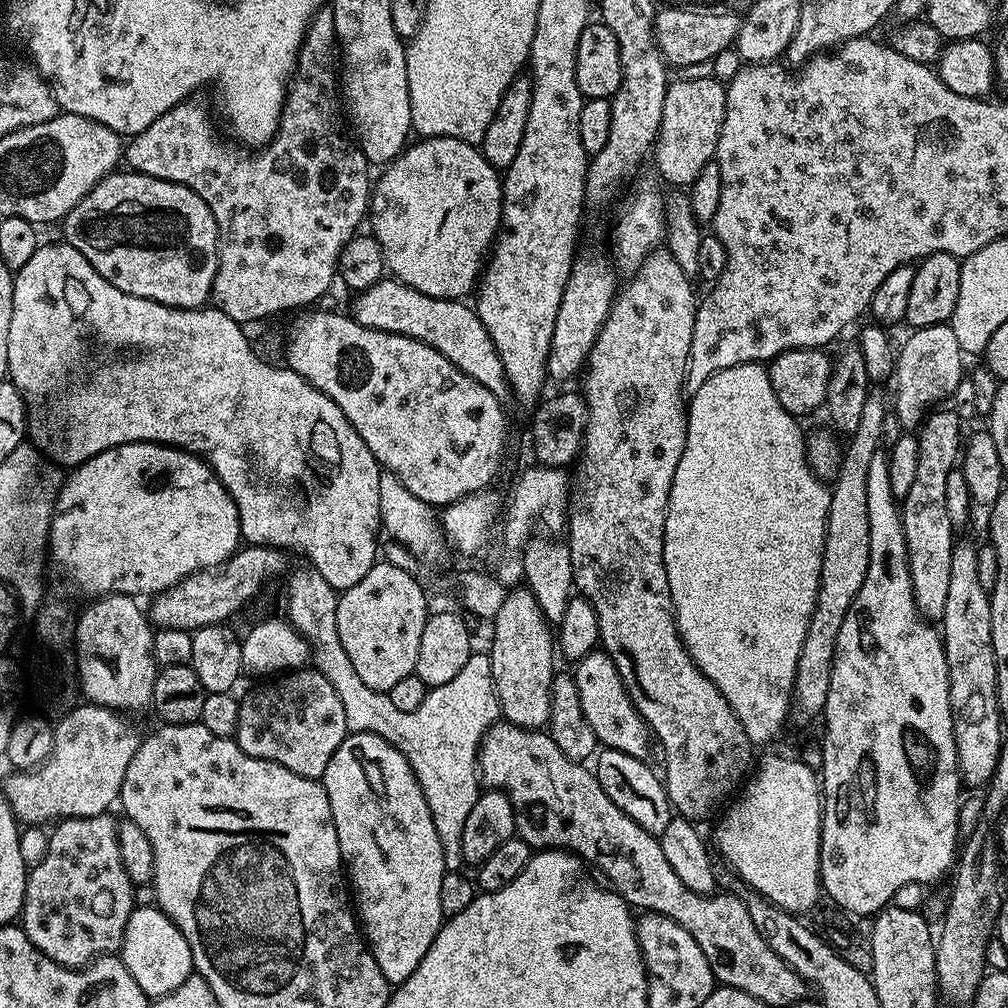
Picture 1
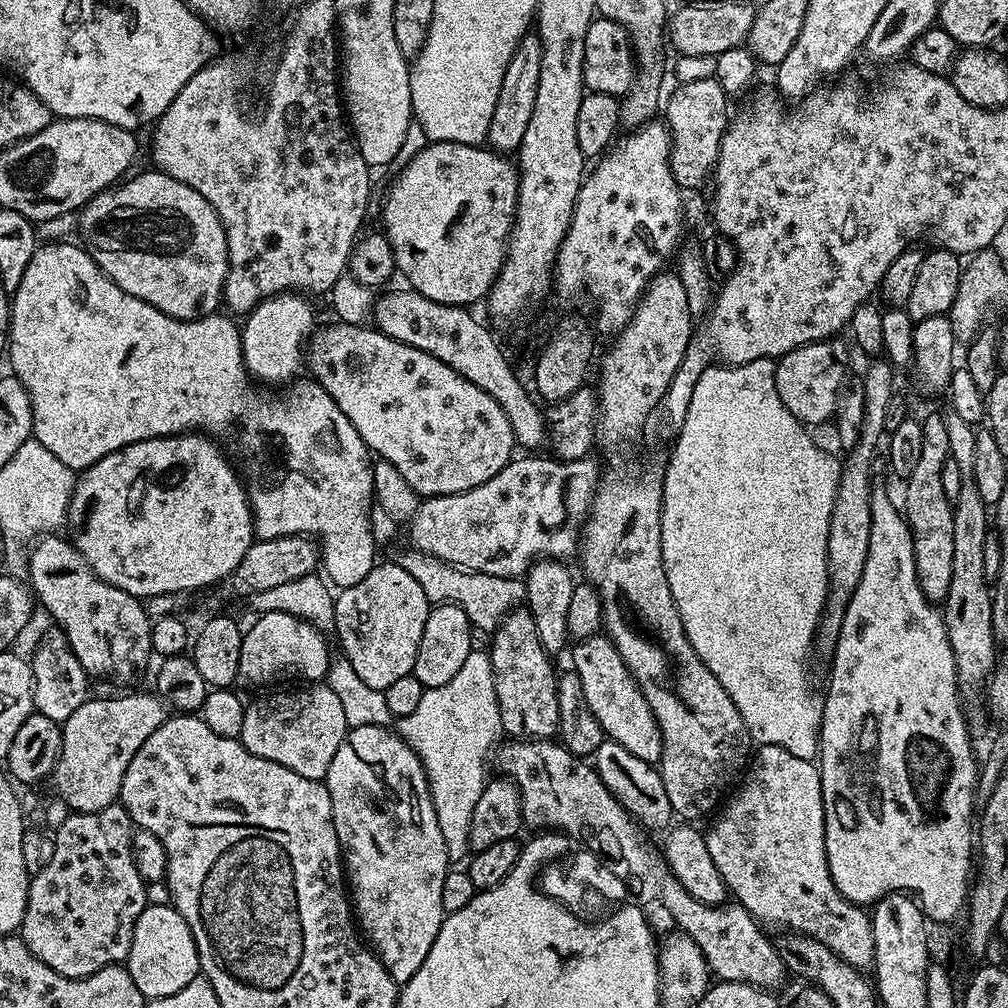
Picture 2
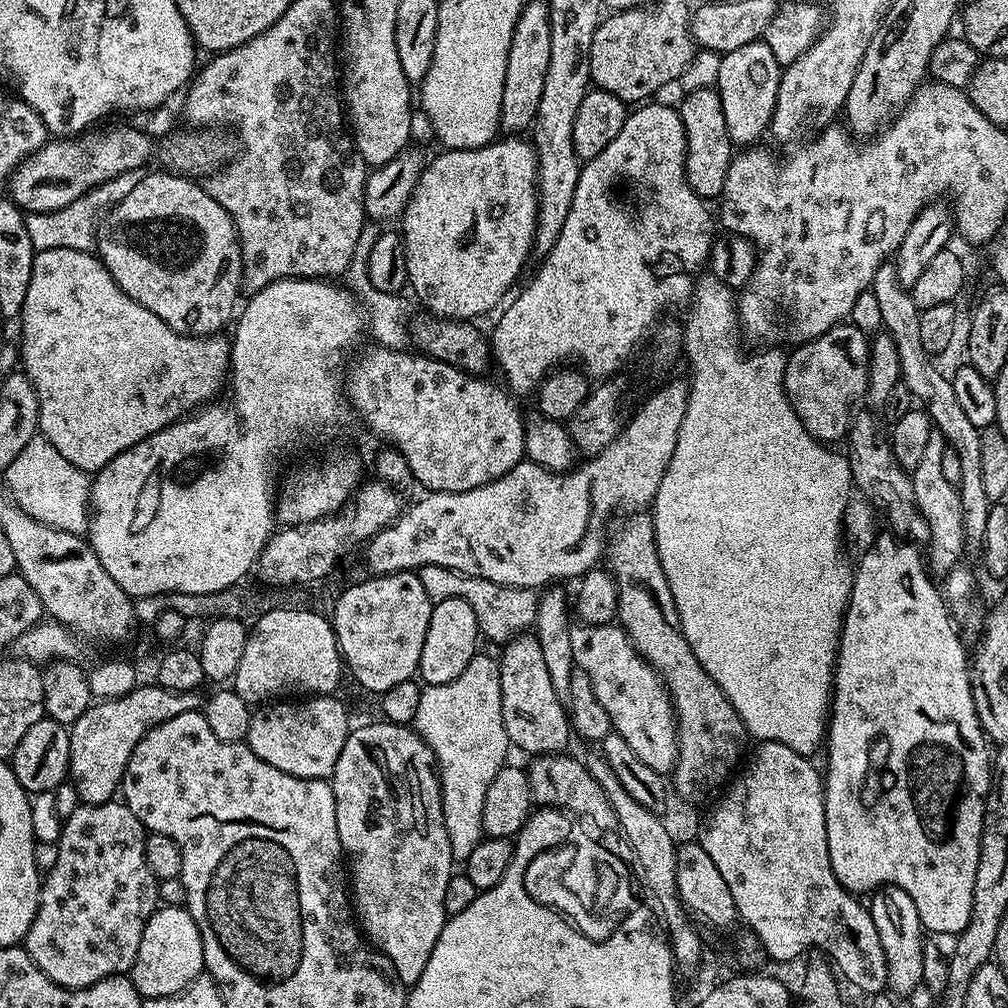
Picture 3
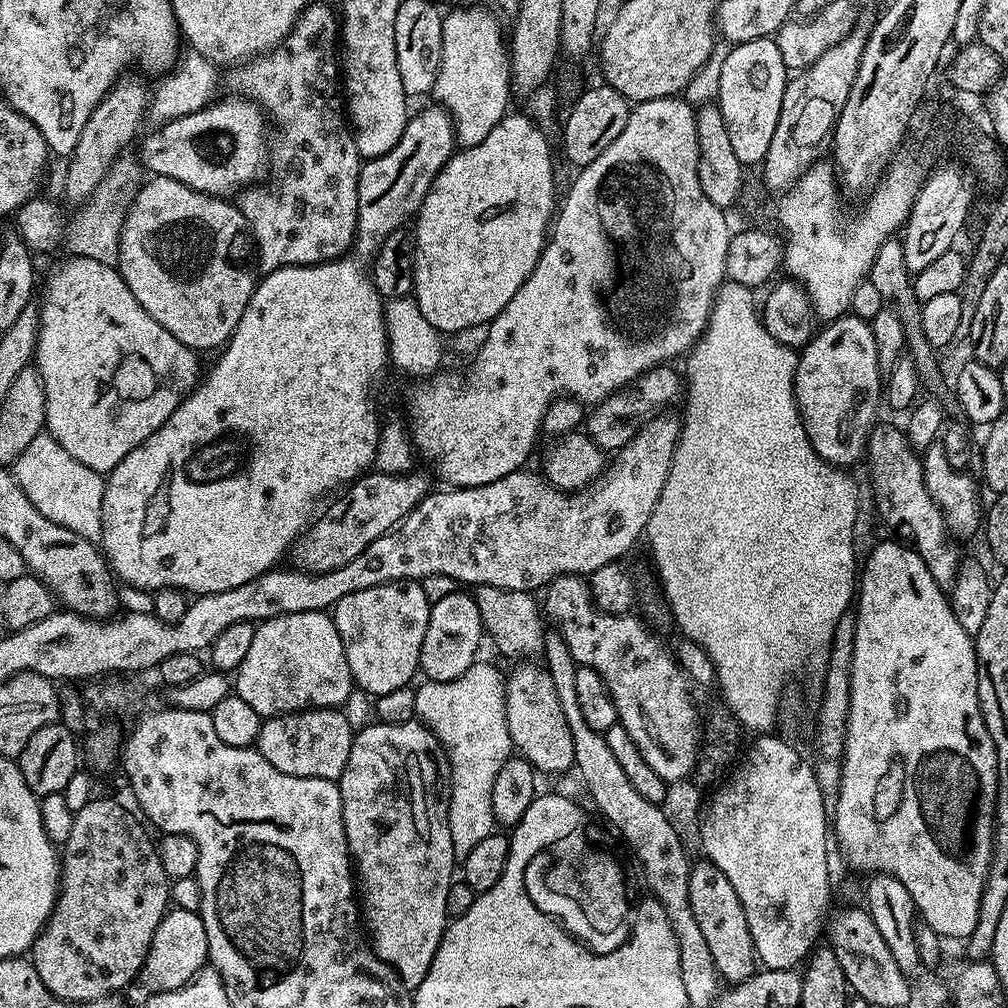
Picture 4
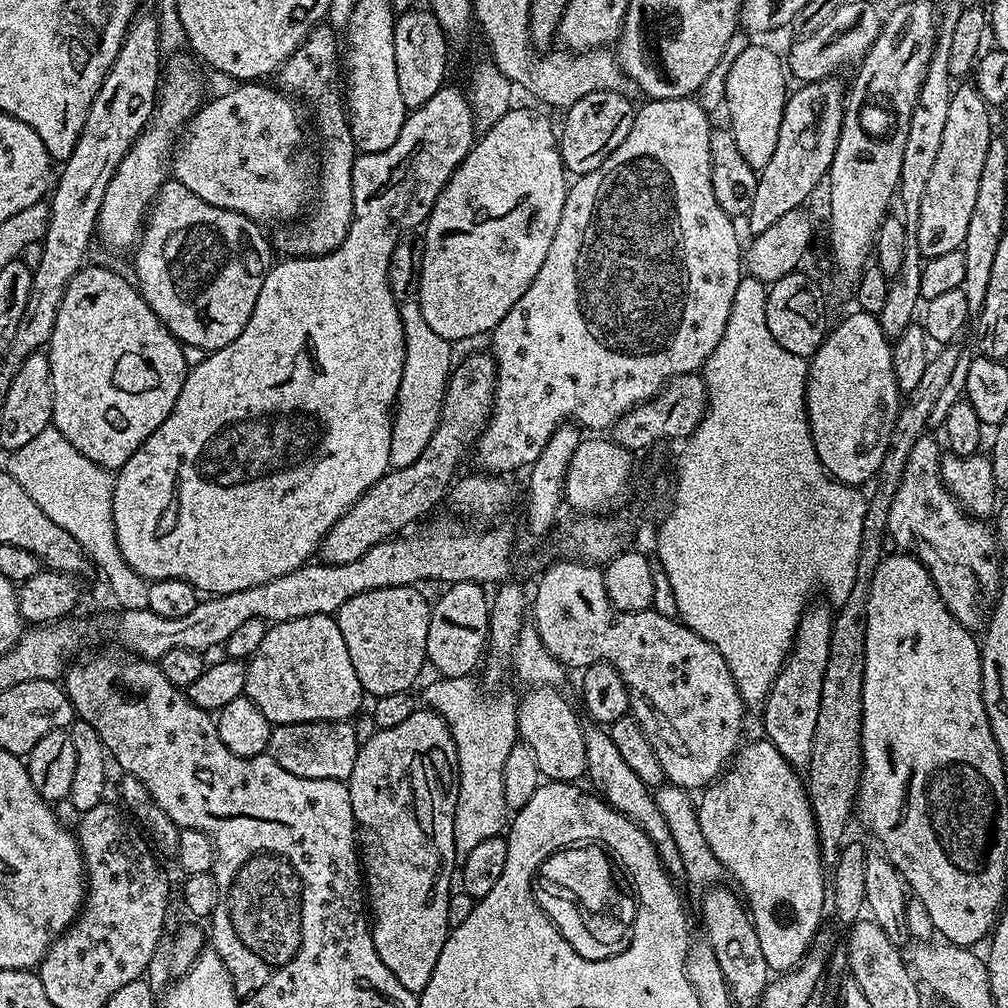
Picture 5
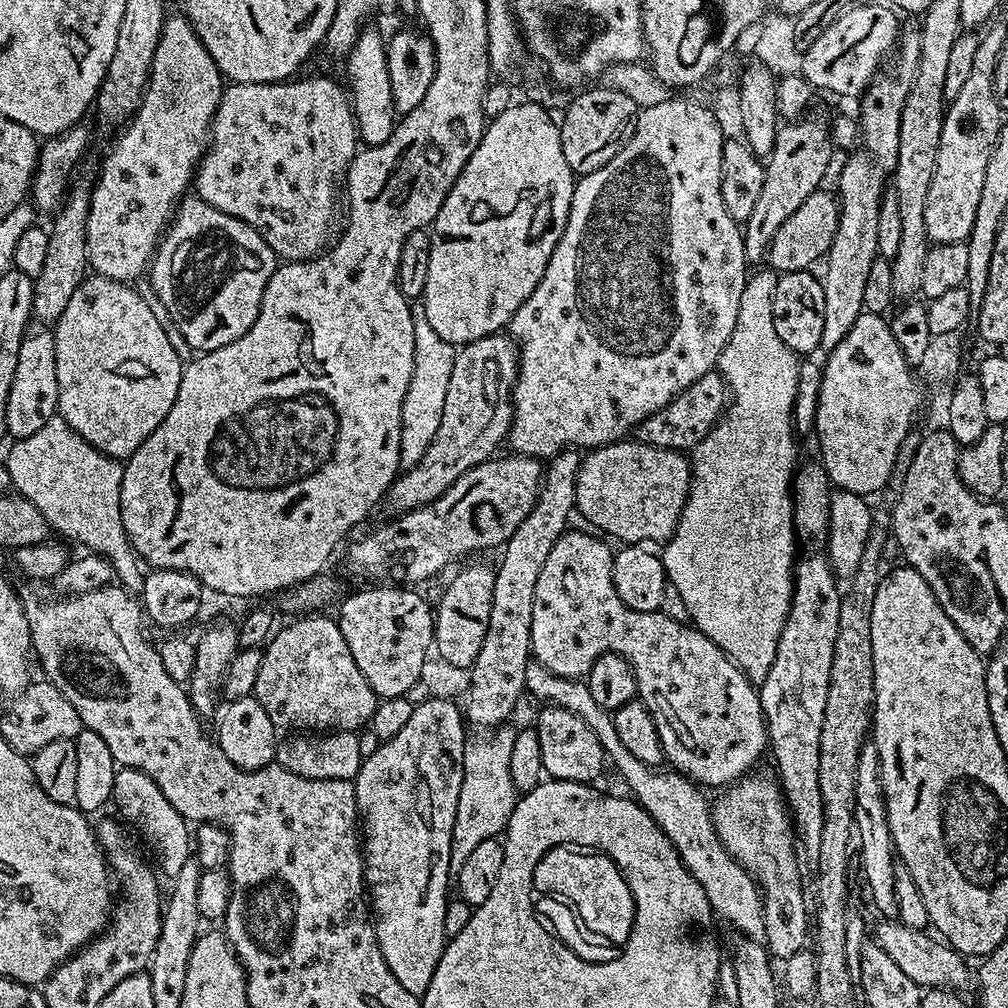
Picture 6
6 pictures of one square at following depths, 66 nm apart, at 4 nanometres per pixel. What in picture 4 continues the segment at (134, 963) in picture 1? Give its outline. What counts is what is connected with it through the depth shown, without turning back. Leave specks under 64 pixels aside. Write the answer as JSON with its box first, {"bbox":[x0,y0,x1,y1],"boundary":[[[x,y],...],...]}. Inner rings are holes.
{"bbox":[142,907,208,992],"boundary":[[[169,907],[154,930],[150,950],[142,969],[142,984],[152,992],[169,992],[186,986],[208,964],[208,943],[206,926],[199,911]]]}

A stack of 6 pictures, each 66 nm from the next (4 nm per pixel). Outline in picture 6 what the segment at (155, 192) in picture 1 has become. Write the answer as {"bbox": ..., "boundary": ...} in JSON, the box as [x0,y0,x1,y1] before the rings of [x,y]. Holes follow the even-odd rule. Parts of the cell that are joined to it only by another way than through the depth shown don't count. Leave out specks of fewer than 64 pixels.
{"bbox":[150,194,277,354],"boundary":[[[188,194],[177,203],[172,223],[156,246],[150,277],[152,288],[160,299],[159,307],[168,311],[167,319],[176,323],[177,330],[188,339],[190,347],[203,354],[242,338],[242,334],[254,326],[254,318],[258,318],[266,294],[266,282],[270,282],[277,267],[276,251],[249,224],[230,214],[222,214],[222,210],[210,206],[195,194]]]}

